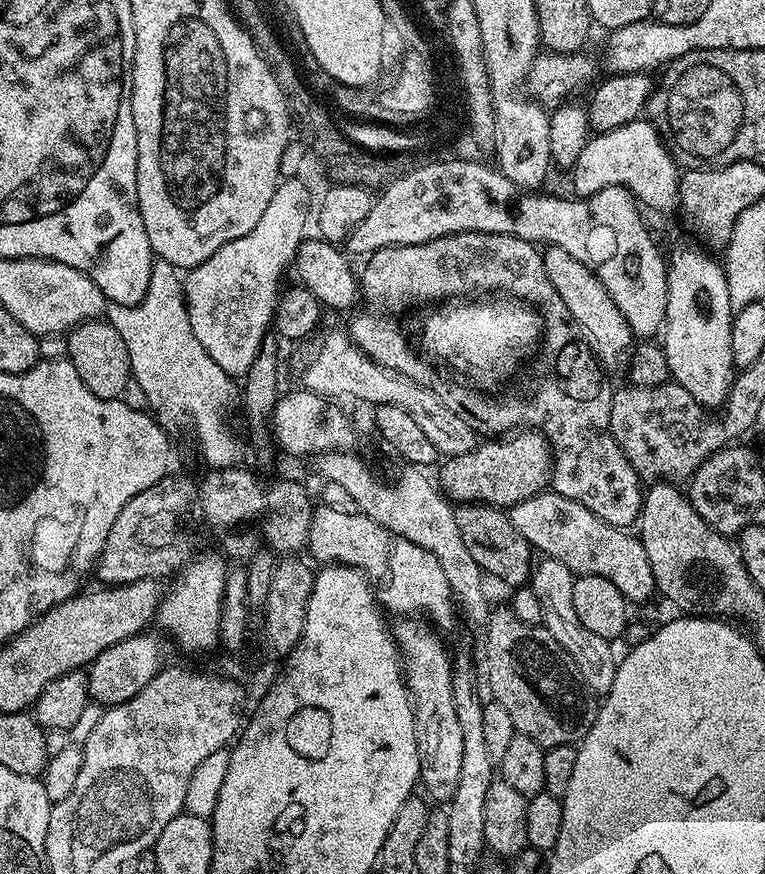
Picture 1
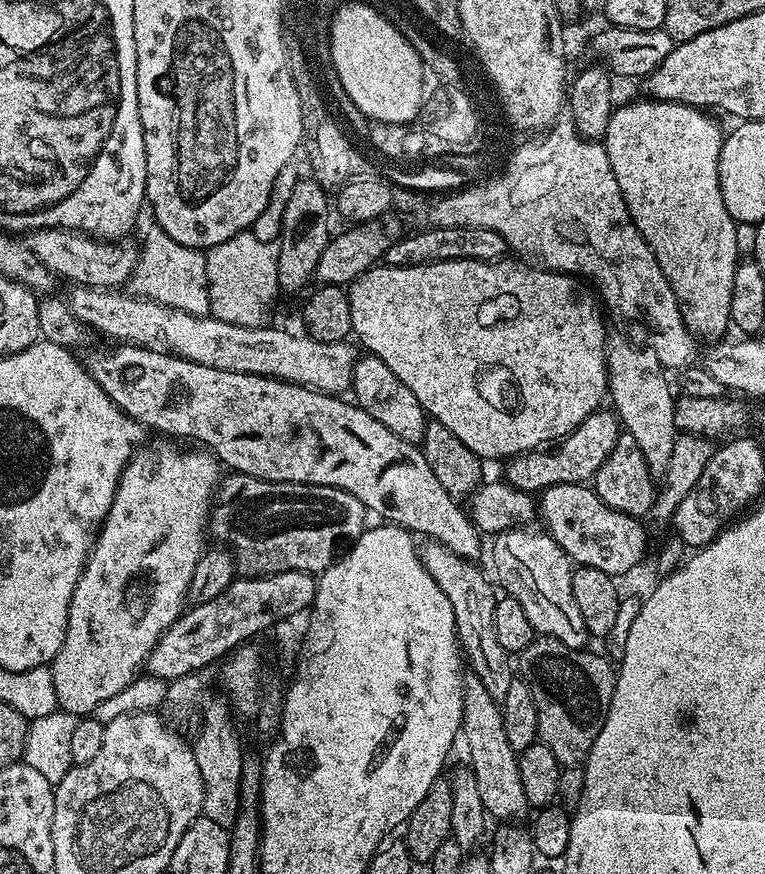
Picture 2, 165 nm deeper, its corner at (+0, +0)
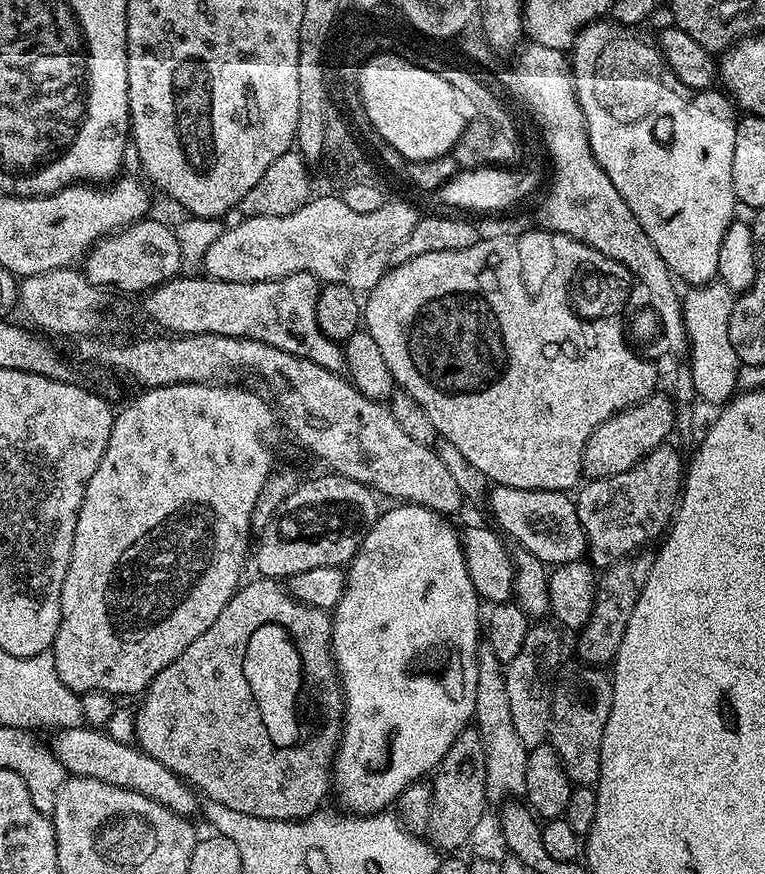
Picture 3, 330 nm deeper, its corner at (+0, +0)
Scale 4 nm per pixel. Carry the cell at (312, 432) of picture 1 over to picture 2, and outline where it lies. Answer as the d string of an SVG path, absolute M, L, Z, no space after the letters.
M120 342L115 346L108 347L112 348L94 349L88 357L83 357L82 363L94 378L94 382L98 382L98 386L106 392L110 402L114 402L114 406L118 406L130 418L143 424L145 429L152 431L153 428L154 431L165 432L168 436L185 436L188 440L197 440L200 443L197 445L207 449L225 469L232 472L241 472L247 476L262 478L270 482L317 484L318 486L334 486L338 490L346 490L346 494L354 494L354 498L358 498L358 502L362 502L371 515L373 512L374 515L380 516L376 518L381 521L395 524L397 528L406 528L413 534L421 532L422 535L428 536L424 538L454 550L454 554L458 554L463 560L479 561L480 539L482 539L480 529L473 524L467 511L461 505L460 508L456 505L459 504L457 497L447 492L442 487L442 482L438 482L438 478L434 478L434 470L430 470L430 466L426 463L426 458L421 454L419 447L410 442L402 442L402 438L398 438L398 434L390 434L390 430L386 430L386 426L382 426L382 422L370 418L370 414L366 414L366 410L356 407L355 403L349 402L347 399L344 401L344 398L336 394L318 392L315 388L304 388L301 384L289 384L287 380L274 380L271 376L214 370L214 366L202 366L193 360L183 360L181 356L174 356L171 352L158 348L142 348L139 344L131 342Z

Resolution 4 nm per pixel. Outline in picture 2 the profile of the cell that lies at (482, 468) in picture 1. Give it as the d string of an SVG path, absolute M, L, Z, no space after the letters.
M604 411L590 413L569 436L547 450L523 452L521 456L511 457L503 465L503 479L512 488L529 494L539 494L559 484L588 484L595 477L598 466L610 458L610 450L614 450L614 442L618 442L622 433L619 419L611 411Z

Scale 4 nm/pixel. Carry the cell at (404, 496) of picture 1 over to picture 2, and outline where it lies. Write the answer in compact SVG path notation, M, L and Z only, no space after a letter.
M428 542L419 549L420 561L426 566L430 578L438 582L442 594L450 598L450 607L454 610L456 623L456 639L466 657L471 675L486 686L486 694L497 702L506 698L506 689L514 678L514 668L508 665L509 657L498 646L498 638L494 638L494 606L498 599L497 593L492 593L494 584L476 569L477 565L471 560L463 560L454 550L435 542Z

